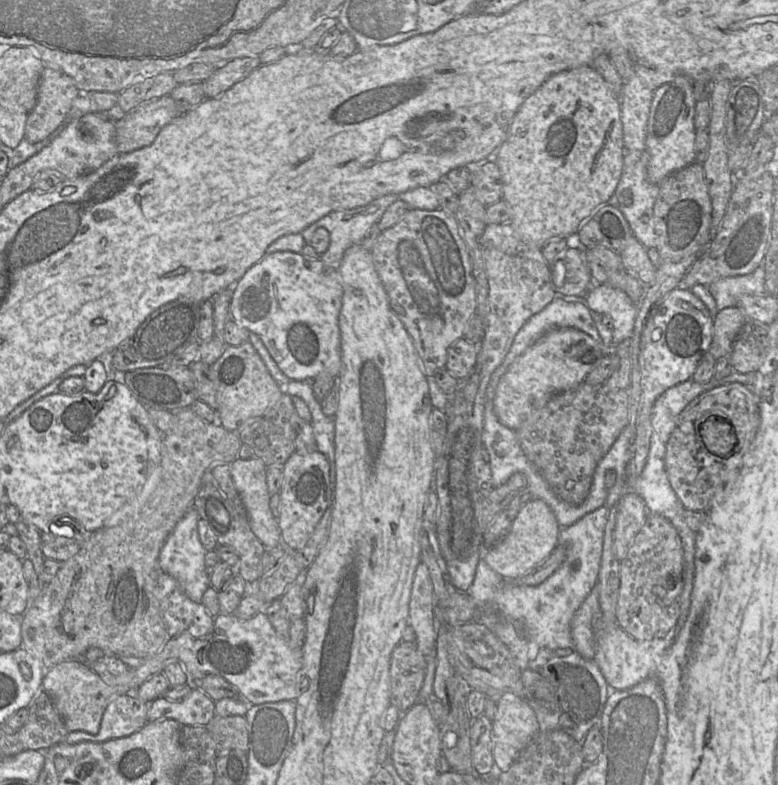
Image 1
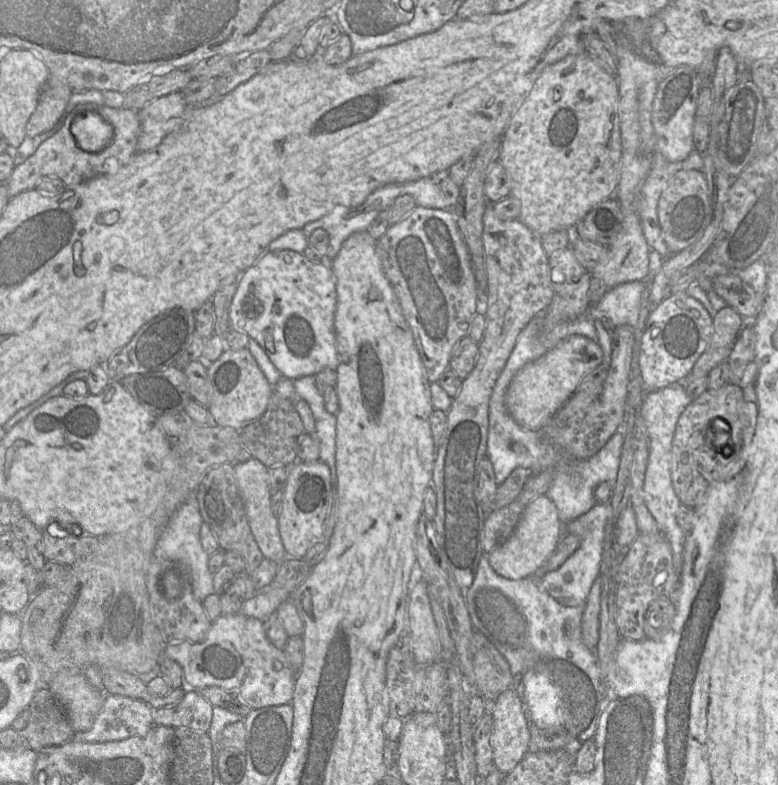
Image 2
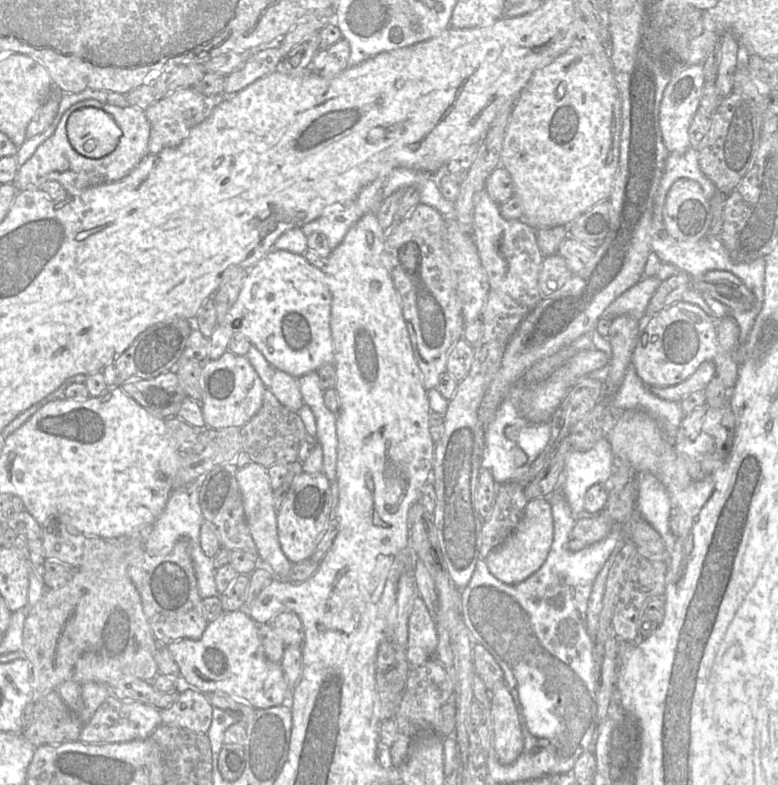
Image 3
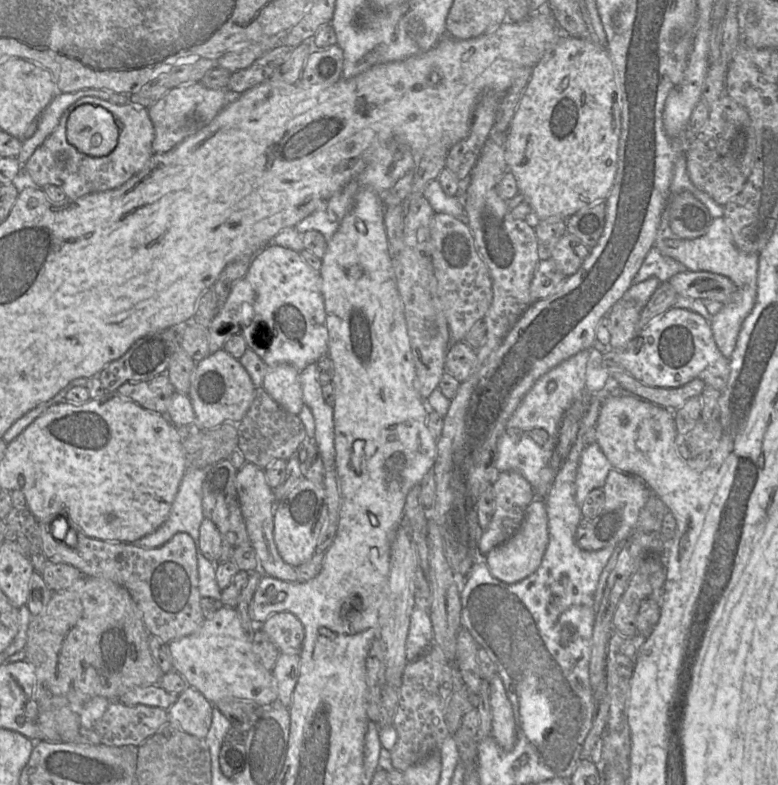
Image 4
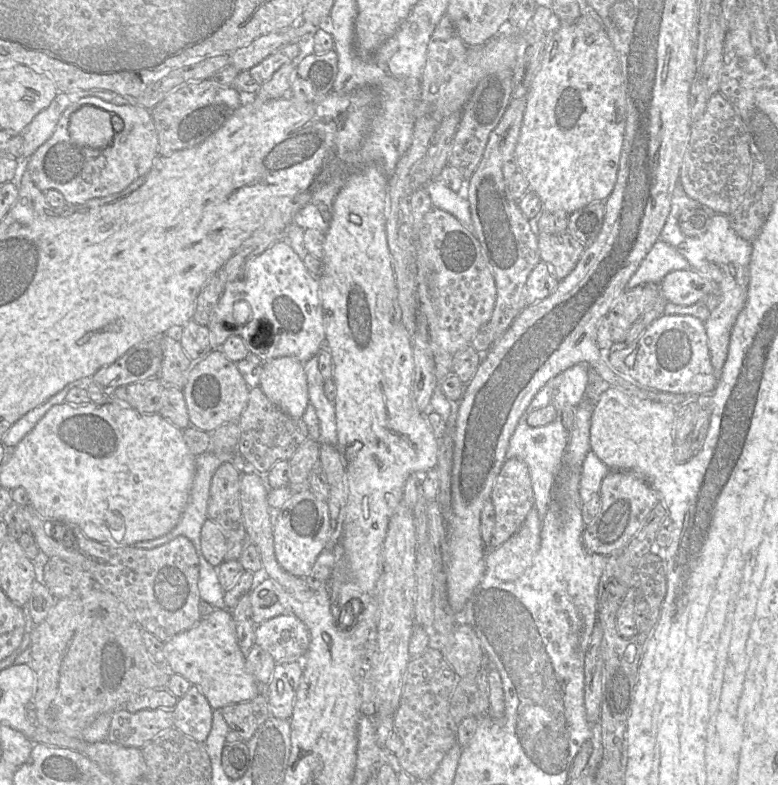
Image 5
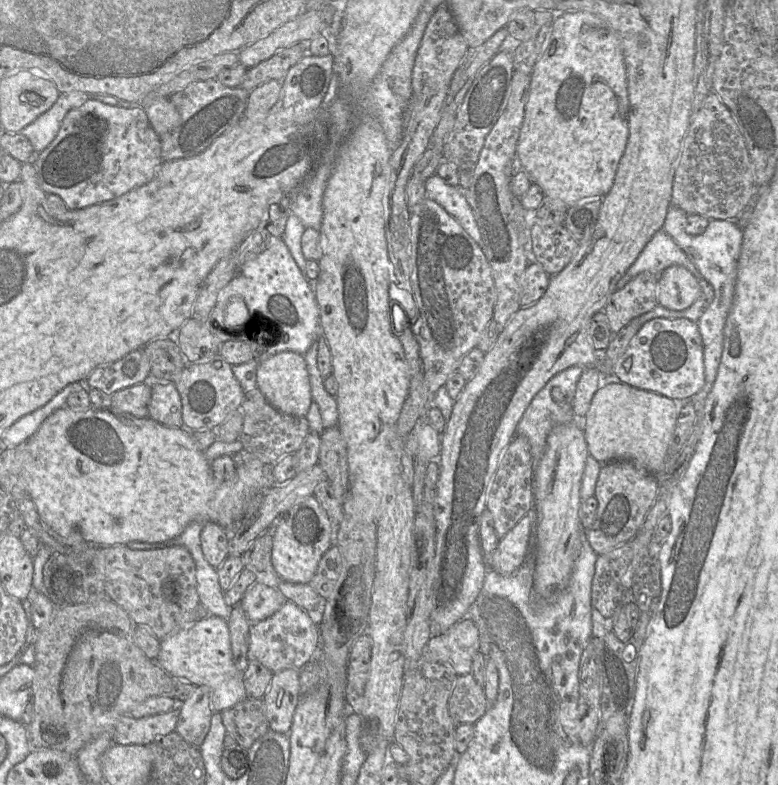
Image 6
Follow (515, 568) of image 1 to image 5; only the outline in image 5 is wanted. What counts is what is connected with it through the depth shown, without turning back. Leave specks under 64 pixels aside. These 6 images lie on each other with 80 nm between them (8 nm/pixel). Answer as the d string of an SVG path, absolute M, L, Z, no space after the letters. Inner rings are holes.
M533 507L519 530L495 549L487 549L485 564L501 581L513 581L531 565L540 547L541 519Z

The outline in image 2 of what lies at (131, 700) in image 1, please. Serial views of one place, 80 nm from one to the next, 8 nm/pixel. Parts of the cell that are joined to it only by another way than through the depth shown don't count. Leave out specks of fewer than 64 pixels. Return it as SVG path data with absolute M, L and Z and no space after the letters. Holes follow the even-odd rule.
M107 694L92 727L75 733L75 742L108 742L145 736L154 725L151 706L146 702L119 694Z

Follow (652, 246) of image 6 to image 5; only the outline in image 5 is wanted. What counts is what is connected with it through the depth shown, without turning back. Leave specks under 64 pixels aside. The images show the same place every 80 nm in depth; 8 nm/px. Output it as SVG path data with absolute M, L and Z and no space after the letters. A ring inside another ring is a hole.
M659 239L629 279L625 290L644 283L659 284L669 272L675 270L693 270L693 268L674 247Z

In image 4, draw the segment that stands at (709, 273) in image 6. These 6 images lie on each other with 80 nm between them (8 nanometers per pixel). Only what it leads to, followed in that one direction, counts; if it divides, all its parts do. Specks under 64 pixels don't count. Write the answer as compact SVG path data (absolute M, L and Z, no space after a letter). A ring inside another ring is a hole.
M685 153L680 154L674 164L673 178L670 185L670 195L661 216L661 222L656 236L655 247L663 255L681 262L689 271L706 271L728 277L736 286L736 291L727 302L711 299L701 299L707 310L713 315L710 326L715 343L724 357L730 359L740 332L741 326L754 307L757 296L757 279L759 254L740 251L733 240L731 230L724 220L724 206L719 205L706 192L698 189L690 180L687 171ZM689 191L701 201L709 210L713 220L707 233L695 239L683 239L670 228L670 210L674 198L681 192Z

